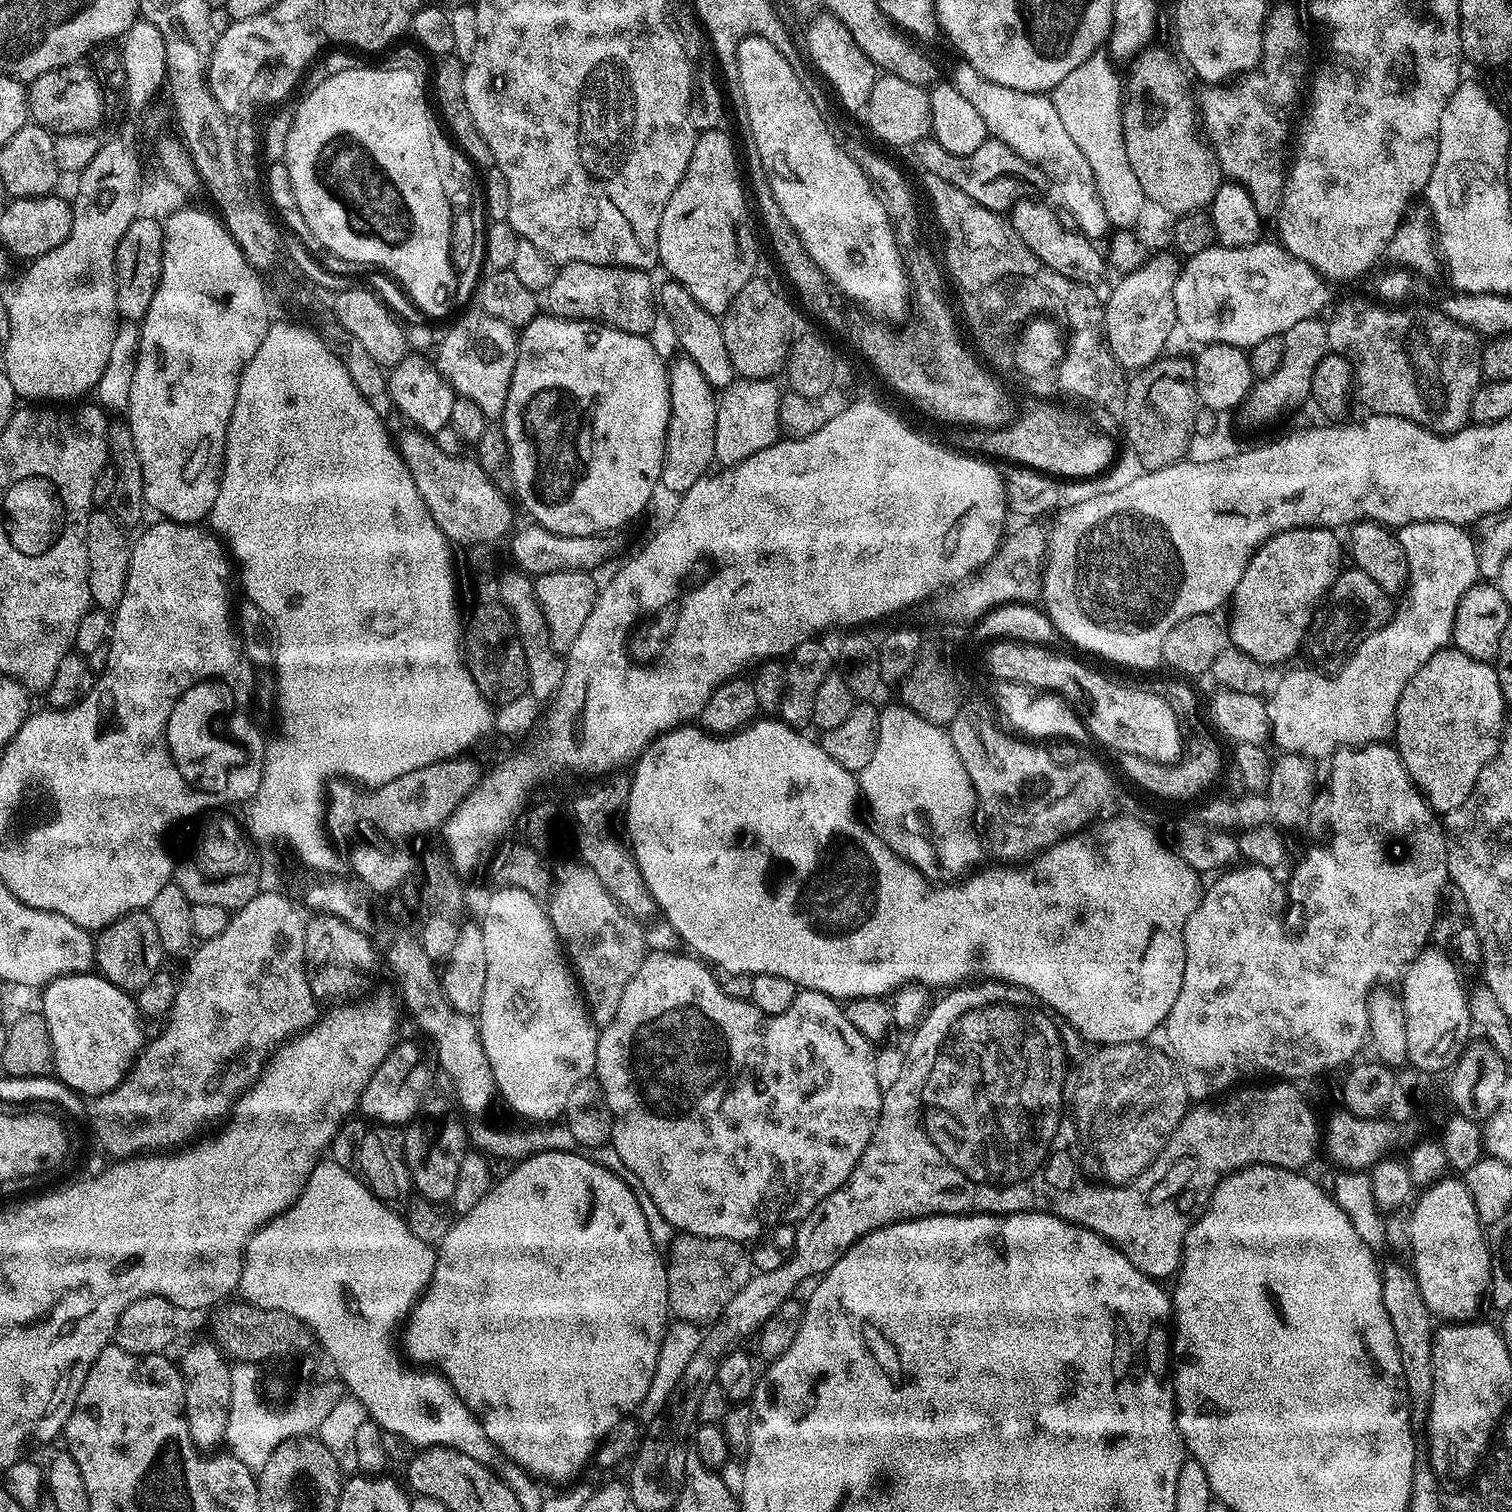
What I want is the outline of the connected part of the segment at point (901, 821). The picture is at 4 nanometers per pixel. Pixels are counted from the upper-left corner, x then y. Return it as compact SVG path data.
M906 706L900 708L884 708L880 714L880 729L878 730L878 742L874 746L874 758L858 774L858 787L863 803L868 803L868 808L872 811L872 816L876 819L875 827L880 836L899 853L904 860L917 868L922 875L928 877L933 882L956 882L961 879L969 870L975 869L981 863L980 860L980 836L976 833L976 828L972 825L972 819L978 816L978 801L976 791L970 782L970 774L966 774L966 766L962 766L962 758L958 758L958 750L954 750L951 735L941 725L931 724L929 720L916 712L912 712Z

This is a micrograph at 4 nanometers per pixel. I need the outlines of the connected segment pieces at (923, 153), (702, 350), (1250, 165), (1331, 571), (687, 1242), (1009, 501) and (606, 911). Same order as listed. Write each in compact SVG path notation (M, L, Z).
M935 138L919 140L917 144L912 145L910 152L911 155L916 155L921 169L938 172L957 192L968 195L986 210L999 214L1007 213L1021 198L1035 197L1040 188L1036 180L1045 180L1044 176L1036 176L1036 170L1032 172L1034 165L1014 154L1010 146L991 138L984 140L982 146L974 150L974 154L965 156L950 154L950 150L944 149Z
M671 278L665 281L665 284L661 288L659 285L658 288L658 308L663 319L664 316L668 319L668 324L672 327L677 342L680 343L679 351L697 363L698 370L706 374L706 382L710 382L714 390L723 390L730 386L732 381L737 379L737 374L734 362L730 362L730 353L726 350L723 323L714 314L702 310L702 306L698 306L698 302L690 298L690 290L686 290L686 286Z
M1280 4L1271 9L1264 21L1262 54L1260 63L1249 72L1243 73L1237 84L1224 82L1219 86L1208 86L1198 96L1198 116L1202 122L1202 132L1207 143L1215 152L1220 171L1229 181L1244 185L1248 189L1254 206L1261 217L1275 217L1284 200L1284 182L1286 179L1286 160L1284 151L1288 148L1288 135L1292 132L1292 115L1300 108L1300 99L1305 99L1310 84L1308 67L1312 64L1312 52L1308 49L1308 36L1304 33L1304 24L1292 4Z
M1291 528L1272 536L1252 555L1252 561L1246 566L1238 586L1230 597L1232 612L1228 621L1228 634L1231 643L1241 648L1258 663L1284 664L1305 643L1308 627L1313 616L1323 605L1332 583L1342 571L1340 565L1340 540L1330 528Z
M687 1234L674 1236L666 1252L666 1267L668 1311L677 1321L693 1326L707 1326L718 1319L722 1310L726 1310L726 1302L754 1275L749 1249L743 1243Z
M1125 447L1118 456L1118 459L1099 476L1091 479L1078 479L1076 481L1059 480L1031 468L1010 466L1003 471L1005 505L1009 513L1018 515L1018 518L1036 518L1042 508L1053 506L1058 500L1057 484L1060 482L1060 502L1078 502L1078 500L1096 498L1101 494L1110 494L1111 491L1122 490L1123 487L1130 486L1135 479L1144 476L1145 467L1142 460L1138 458L1137 452L1129 447Z
M583 862L575 863L561 866L558 872L560 882L556 893L555 888L551 893L552 902L547 903L546 911L575 971L580 991L588 1006L588 1015L597 1029L602 1029L614 1018L614 1014L618 1014L618 1002L622 1002L626 985L630 983L630 978L634 978L634 974L638 974L638 966L642 966L646 955L646 933L640 921L621 908L619 902L608 893L606 886L598 882L598 878Z

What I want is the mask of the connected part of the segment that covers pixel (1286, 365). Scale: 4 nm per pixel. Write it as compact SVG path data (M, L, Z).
M1313 318L1297 322L1283 335L1282 363L1278 370L1264 380L1256 380L1248 391L1248 396L1238 409L1240 424L1244 428L1260 428L1263 424L1272 424L1280 420L1291 408L1309 403L1311 397L1311 379L1318 362L1330 352L1328 346L1328 326L1323 319Z

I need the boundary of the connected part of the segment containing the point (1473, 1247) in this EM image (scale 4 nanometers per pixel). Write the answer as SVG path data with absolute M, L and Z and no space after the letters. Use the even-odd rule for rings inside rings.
M1445 1178L1439 1180L1437 1184L1429 1185L1421 1194L1420 1201L1419 1196L1415 1201L1414 1207L1412 1208L1412 1221L1408 1227L1408 1243L1410 1245L1410 1267L1416 1277L1418 1286L1422 1290L1422 1298L1426 1302L1426 1306L1432 1311L1433 1317L1439 1318L1444 1322L1468 1322L1473 1319L1472 1316L1480 1308L1480 1303L1485 1303L1486 1297L1490 1292L1490 1285L1492 1283L1492 1255L1488 1253L1488 1241L1486 1239L1486 1228L1485 1225L1481 1224L1478 1218L1478 1210L1474 1210L1474 1202L1470 1198L1470 1194L1466 1190L1466 1186L1459 1180L1452 1180L1453 1178Z

